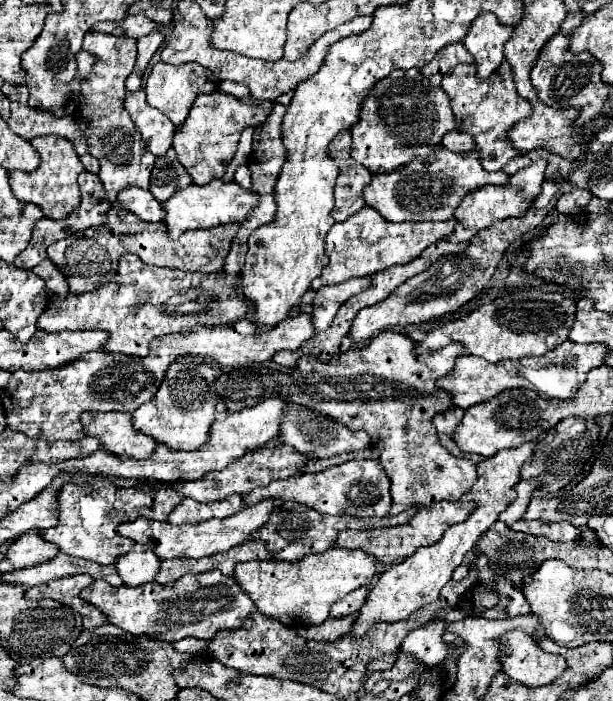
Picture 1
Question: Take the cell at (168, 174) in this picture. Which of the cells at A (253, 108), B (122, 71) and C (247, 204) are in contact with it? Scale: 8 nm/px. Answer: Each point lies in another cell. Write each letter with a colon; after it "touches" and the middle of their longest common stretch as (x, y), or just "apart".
A: touches (182, 165)
B: touches (150, 172)
C: touches (176, 191)

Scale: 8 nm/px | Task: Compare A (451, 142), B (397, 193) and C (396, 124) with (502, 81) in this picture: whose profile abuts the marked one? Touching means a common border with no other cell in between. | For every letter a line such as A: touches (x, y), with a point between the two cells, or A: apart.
A: touches (469, 135)
B: touches (482, 165)
C: touches (450, 106)

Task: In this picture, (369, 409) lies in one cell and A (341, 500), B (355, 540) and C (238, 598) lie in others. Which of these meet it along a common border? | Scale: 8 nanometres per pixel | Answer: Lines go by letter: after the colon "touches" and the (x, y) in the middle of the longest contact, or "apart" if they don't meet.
A: touches (389, 486)
B: touches (438, 501)
C: apart

